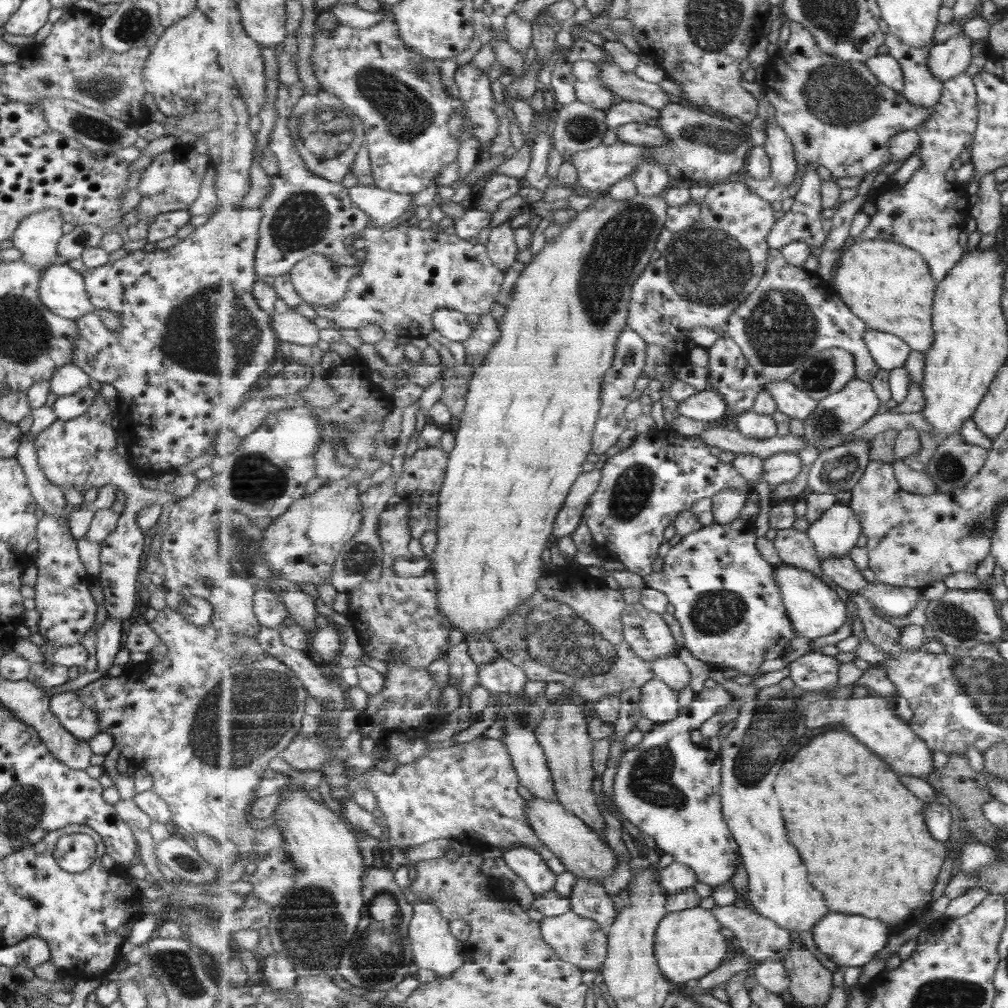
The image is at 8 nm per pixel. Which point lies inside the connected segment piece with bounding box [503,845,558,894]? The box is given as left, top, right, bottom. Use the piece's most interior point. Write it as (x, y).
(527, 863)

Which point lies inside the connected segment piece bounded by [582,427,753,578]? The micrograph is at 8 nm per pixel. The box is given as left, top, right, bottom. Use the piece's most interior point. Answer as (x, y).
(644, 488)

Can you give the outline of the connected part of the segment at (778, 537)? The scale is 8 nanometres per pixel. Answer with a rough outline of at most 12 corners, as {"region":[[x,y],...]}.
{"region":[[791,528],[772,535],[787,565],[823,573],[807,533]]}

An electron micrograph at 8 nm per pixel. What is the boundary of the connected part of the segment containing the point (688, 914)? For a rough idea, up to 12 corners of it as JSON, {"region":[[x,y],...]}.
{"region":[[701,906],[668,912],[655,955],[666,978],[689,982],[732,954]]}

